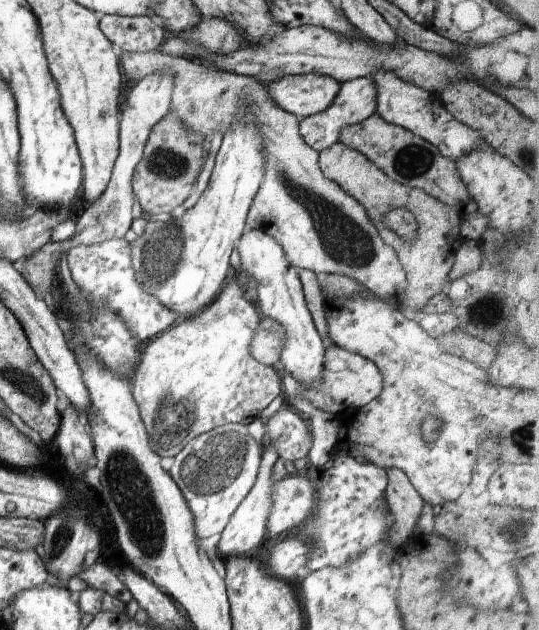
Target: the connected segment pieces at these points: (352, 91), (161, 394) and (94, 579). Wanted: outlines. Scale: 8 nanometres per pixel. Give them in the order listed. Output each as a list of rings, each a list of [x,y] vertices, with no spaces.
[[[372,76],[358,77],[357,79],[342,83],[337,97],[325,111],[299,121],[299,133],[308,143],[308,146],[320,153],[338,142],[340,131],[344,127],[361,123],[364,119],[376,113],[376,99],[377,88]]]
[[[234,279],[226,280],[223,284],[220,294],[212,301],[209,305],[206,305],[194,318],[180,318],[176,322],[172,323],[165,331],[154,338],[152,342],[147,346],[145,352],[140,353],[139,362],[137,363],[138,368],[134,373],[136,376],[133,380],[133,395],[139,411],[146,425],[148,436],[150,437],[151,444],[155,451],[161,456],[176,456],[190,442],[194,440],[196,436],[216,428],[216,426],[222,426],[222,424],[230,424],[230,422],[243,422],[246,424],[251,423],[254,419],[261,419],[260,412],[264,408],[268,408],[268,405],[274,398],[283,394],[281,376],[277,373],[277,370],[272,365],[265,365],[264,363],[258,362],[256,358],[252,356],[250,352],[251,342],[257,333],[259,322],[262,316],[258,314],[257,307],[254,307],[244,297],[244,292],[240,290],[240,287]]]
[[[101,560],[95,561],[88,568],[82,569],[77,576],[91,589],[100,589],[105,594],[120,599],[125,604],[128,604],[133,598],[119,574],[113,573]]]

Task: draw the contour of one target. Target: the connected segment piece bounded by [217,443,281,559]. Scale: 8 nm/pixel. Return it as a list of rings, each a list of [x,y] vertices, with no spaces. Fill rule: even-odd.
[[[265,443],[255,483],[246,498],[233,512],[228,526],[221,532],[217,550],[222,559],[228,558],[230,555],[244,555],[248,552],[254,552],[260,546],[262,539],[266,537],[265,535],[268,534],[267,522],[273,505],[273,493],[276,484],[276,480],[273,479],[273,471],[279,470],[280,463],[277,446],[272,443]]]

